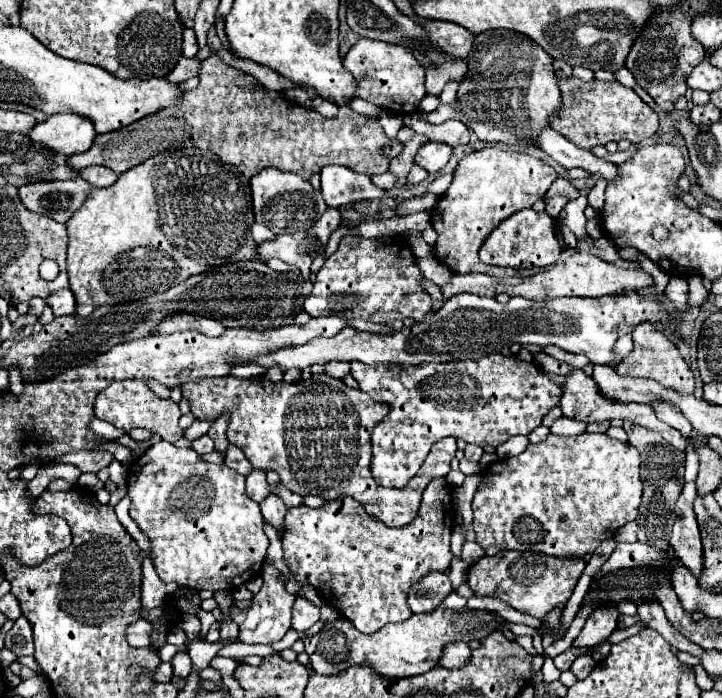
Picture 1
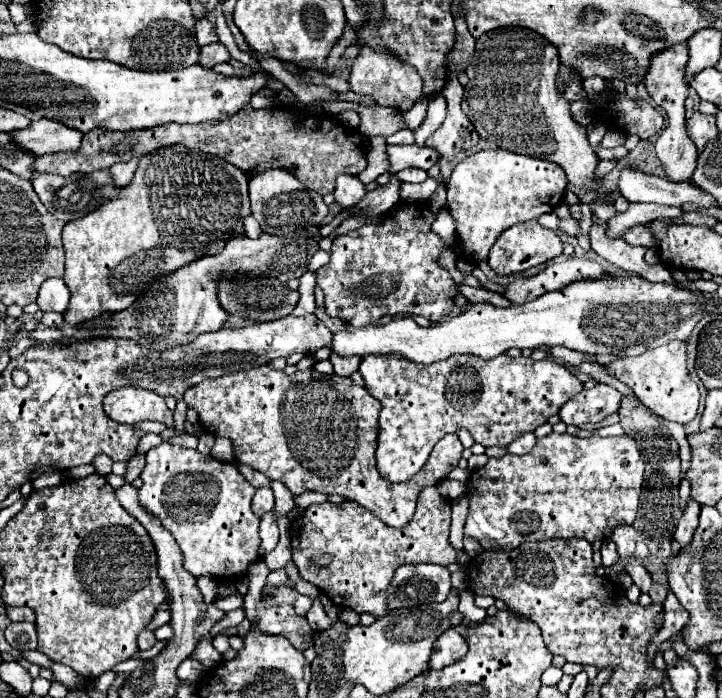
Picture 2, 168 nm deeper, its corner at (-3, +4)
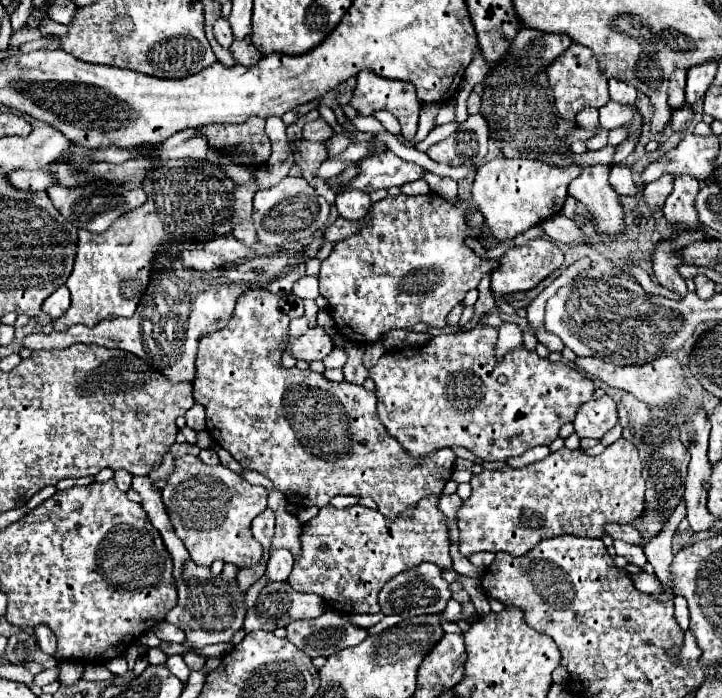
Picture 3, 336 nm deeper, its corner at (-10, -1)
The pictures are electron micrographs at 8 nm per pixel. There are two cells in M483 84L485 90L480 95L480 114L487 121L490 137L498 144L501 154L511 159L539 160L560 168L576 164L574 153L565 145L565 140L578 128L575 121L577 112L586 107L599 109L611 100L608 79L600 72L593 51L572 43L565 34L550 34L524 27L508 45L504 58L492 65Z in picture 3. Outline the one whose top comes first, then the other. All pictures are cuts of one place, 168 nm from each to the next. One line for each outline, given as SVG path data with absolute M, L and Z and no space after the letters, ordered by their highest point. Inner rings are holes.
M521 27L508 45L504 58L492 65L484 77L485 90L480 95L480 114L487 121L490 137L506 158L539 160L560 168L576 164L574 153L565 145L565 140L578 128L578 124L559 115L547 76L547 68L571 44L571 38L565 34Z
M572 43L569 49L547 68L547 76L553 89L555 108L559 111L559 115L567 120L575 121L575 115L583 108L599 109L611 100L607 77L600 72L593 51L581 44Z

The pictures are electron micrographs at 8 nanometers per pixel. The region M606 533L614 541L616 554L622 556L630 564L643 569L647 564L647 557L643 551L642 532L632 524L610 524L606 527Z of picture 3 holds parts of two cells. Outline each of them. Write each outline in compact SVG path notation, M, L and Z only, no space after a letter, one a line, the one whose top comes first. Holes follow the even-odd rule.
M610 524L606 527L606 533L611 536L613 540L619 540L623 543L631 545L643 545L642 532L639 532L638 527L632 524Z
M615 540L614 547L617 555L622 556L627 560L627 562L634 564L637 567L639 566L641 569L643 569L648 562L643 551L643 545L631 545L629 543L623 543L622 541Z

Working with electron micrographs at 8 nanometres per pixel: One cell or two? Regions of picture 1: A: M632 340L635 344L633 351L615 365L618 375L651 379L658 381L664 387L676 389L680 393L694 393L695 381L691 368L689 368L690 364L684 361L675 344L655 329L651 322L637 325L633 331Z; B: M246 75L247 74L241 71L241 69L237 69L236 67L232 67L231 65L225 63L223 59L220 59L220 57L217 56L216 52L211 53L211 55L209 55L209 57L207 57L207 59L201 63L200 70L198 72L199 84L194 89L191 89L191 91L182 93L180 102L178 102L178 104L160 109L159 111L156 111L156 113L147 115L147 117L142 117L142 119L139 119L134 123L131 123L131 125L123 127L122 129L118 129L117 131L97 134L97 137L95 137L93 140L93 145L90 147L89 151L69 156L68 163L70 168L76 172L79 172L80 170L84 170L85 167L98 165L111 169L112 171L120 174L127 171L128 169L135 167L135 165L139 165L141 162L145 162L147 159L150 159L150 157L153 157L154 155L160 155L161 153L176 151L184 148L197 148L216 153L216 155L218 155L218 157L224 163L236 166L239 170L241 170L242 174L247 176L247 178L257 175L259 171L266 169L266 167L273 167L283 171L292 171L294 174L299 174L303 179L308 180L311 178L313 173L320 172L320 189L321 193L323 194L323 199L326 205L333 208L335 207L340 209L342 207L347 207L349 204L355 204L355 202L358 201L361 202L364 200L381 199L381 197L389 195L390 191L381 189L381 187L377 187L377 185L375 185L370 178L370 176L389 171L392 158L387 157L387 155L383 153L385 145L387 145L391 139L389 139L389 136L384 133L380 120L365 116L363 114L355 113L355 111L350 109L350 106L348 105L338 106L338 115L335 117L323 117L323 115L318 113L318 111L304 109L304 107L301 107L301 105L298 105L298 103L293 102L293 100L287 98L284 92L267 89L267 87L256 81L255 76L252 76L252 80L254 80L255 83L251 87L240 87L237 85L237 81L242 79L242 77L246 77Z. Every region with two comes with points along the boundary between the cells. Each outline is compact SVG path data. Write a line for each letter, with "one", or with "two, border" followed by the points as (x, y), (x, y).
A: one
B: two, border (320, 172), (320, 169), (325, 164), (335, 163), (348, 166), (352, 170), (369, 176)

